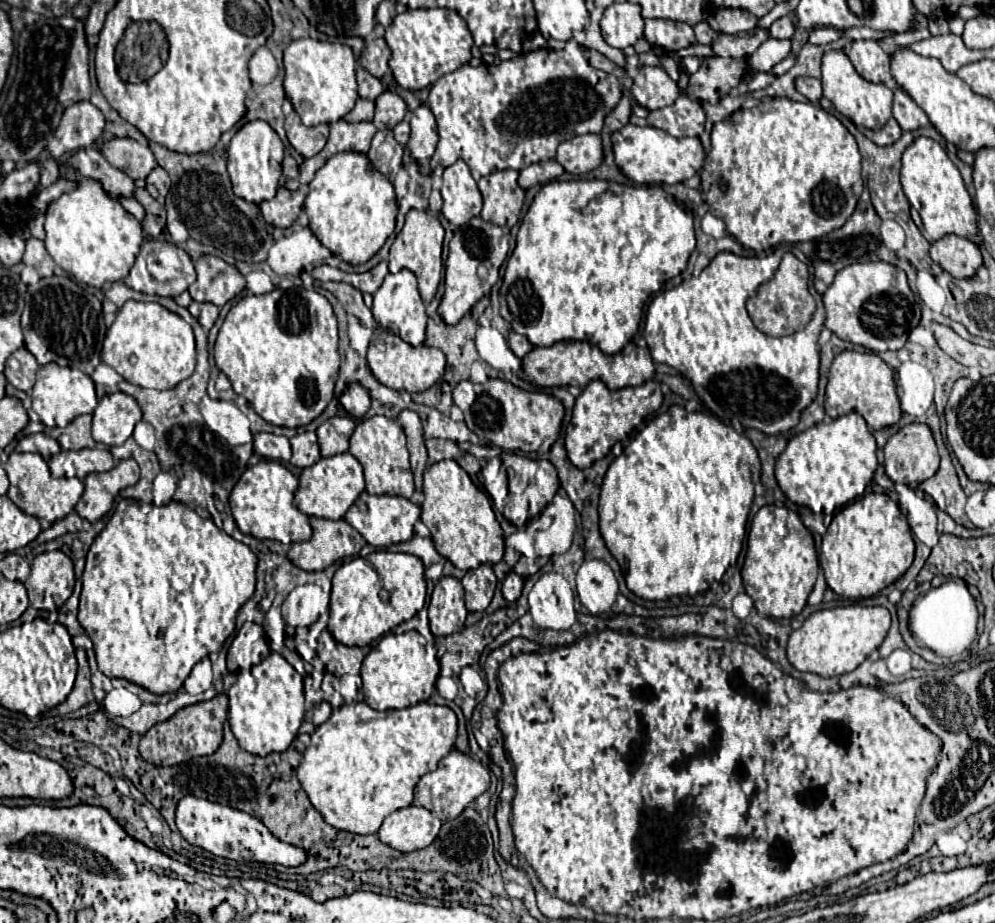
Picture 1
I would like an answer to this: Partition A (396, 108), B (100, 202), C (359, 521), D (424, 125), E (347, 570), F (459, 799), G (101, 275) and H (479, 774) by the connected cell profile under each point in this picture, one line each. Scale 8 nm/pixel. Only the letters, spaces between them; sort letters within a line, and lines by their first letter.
A
B G
C
D
E
F H

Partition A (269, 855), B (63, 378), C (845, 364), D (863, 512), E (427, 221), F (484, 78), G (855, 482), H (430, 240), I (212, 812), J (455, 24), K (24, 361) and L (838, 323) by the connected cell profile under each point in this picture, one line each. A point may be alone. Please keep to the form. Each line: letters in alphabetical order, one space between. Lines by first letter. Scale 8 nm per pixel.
A I
B
C
D
E H
F
G
J
K
L

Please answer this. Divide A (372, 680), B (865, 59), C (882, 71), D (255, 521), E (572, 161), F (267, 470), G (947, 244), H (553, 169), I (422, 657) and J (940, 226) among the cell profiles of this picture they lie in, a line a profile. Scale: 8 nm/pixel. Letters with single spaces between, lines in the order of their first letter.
A I
B C
D F
E
G
H
J

